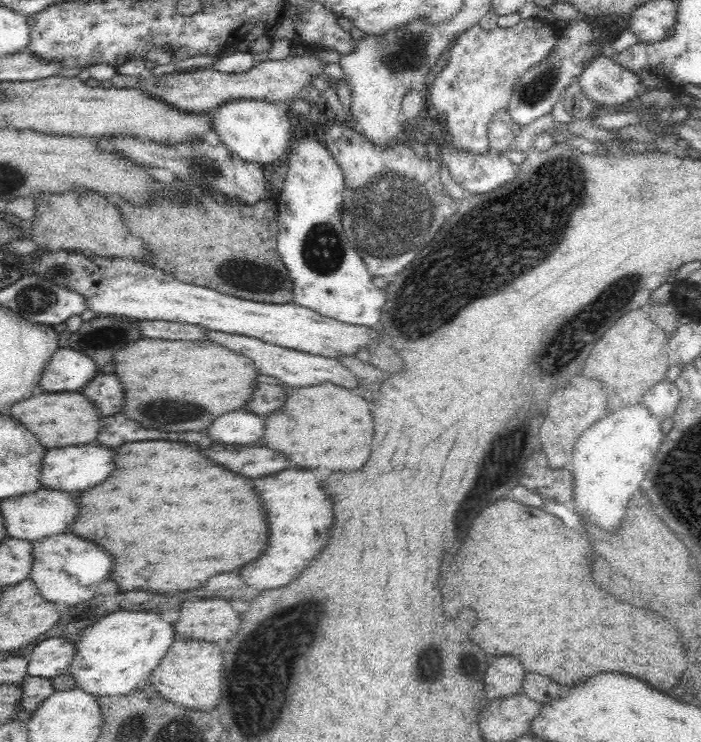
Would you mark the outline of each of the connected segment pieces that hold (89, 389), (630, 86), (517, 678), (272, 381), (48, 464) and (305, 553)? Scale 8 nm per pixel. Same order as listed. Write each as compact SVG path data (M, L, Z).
M104 374L96 376L92 382L88 382L86 388L82 388L82 394L94 402L98 412L102 416L110 416L122 410L124 400L122 400L122 388L120 382L114 374Z
M604 55L592 58L576 83L592 102L606 107L624 104L644 94L644 85L636 74Z
M512 655L488 658L489 665L483 674L483 689L488 698L502 698L521 692L522 681L527 673Z
M258 375L255 389L251 394L251 400L246 404L250 413L258 416L266 416L278 410L286 402L285 388L275 378L266 375Z
M66 446L48 450L42 458L41 486L44 489L70 492L70 490L86 490L100 482L104 482L112 472L112 456L114 452L106 446Z
M296 466L274 476L254 480L254 490L258 490L258 496L266 510L270 542L256 562L240 570L240 578L248 586L270 590L274 586L284 586L292 582L320 552L322 544L326 544L328 528L332 524L332 502L324 494L324 490L320 490L318 480L306 470L298 472Z

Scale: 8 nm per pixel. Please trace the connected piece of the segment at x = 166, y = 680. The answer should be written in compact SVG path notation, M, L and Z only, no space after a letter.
M176 639L147 682L154 685L162 697L181 707L192 710L212 708L221 700L223 654L220 648L222 645L217 643Z

